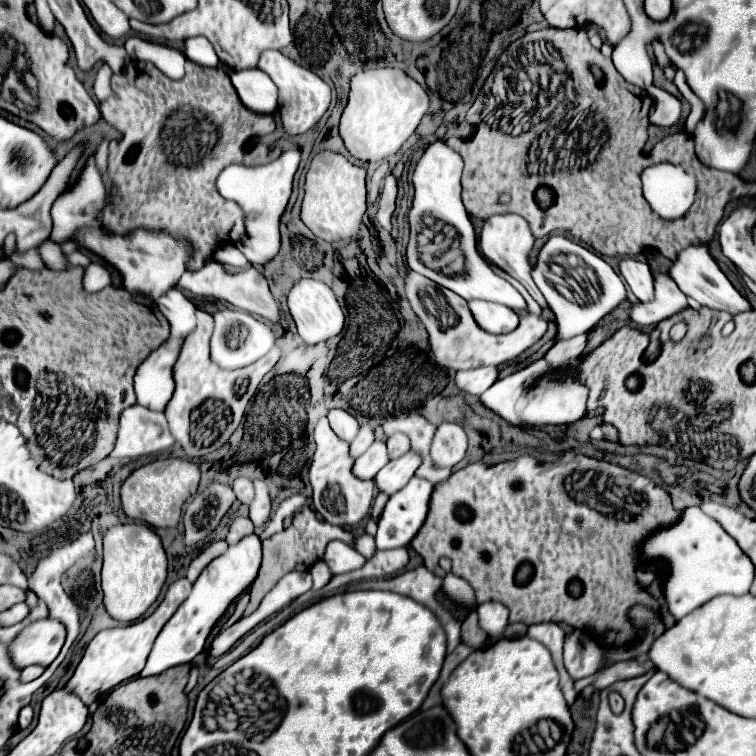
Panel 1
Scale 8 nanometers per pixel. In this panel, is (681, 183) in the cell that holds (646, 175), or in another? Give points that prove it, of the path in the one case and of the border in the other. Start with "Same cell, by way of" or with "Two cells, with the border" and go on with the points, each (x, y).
Same cell, by way of (664, 183)

